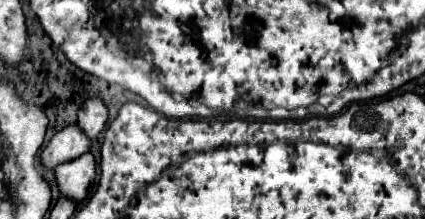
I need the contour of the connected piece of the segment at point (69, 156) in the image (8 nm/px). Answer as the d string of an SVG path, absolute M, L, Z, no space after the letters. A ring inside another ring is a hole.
M69 124L65 128L61 128L51 142L45 146L45 150L41 152L41 160L47 168L53 168L61 162L73 160L85 152L89 152L91 142L87 140L87 134L75 124Z

